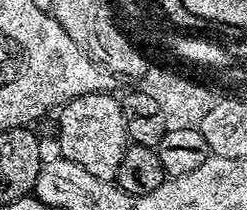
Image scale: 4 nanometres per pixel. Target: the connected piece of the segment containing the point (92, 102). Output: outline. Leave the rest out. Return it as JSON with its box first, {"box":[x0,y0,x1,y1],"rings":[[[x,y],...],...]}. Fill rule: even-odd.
{"box":[59,93,130,182],"rings":[[[91,93],[75,97],[59,110],[59,156],[74,163],[104,181],[115,182],[118,167],[122,167],[122,155],[130,144],[128,120],[124,118],[124,106],[119,96],[112,93]]]}

